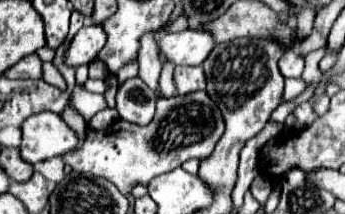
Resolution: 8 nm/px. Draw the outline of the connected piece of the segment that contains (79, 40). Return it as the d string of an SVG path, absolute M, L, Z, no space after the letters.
M98 24L84 26L70 42L70 48L66 52L66 64L74 68L82 64L90 64L104 48L104 44L106 44L106 32L102 26Z

